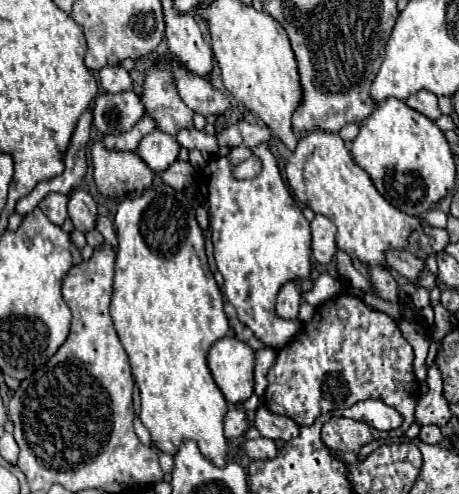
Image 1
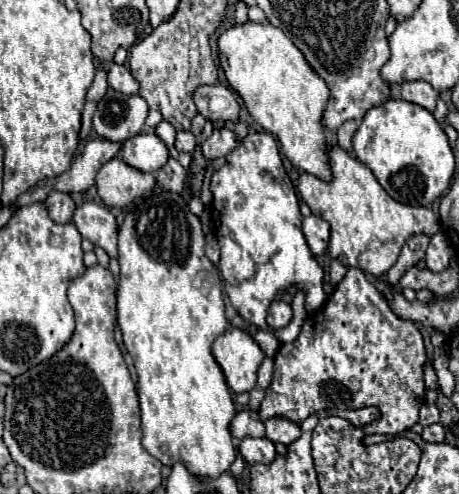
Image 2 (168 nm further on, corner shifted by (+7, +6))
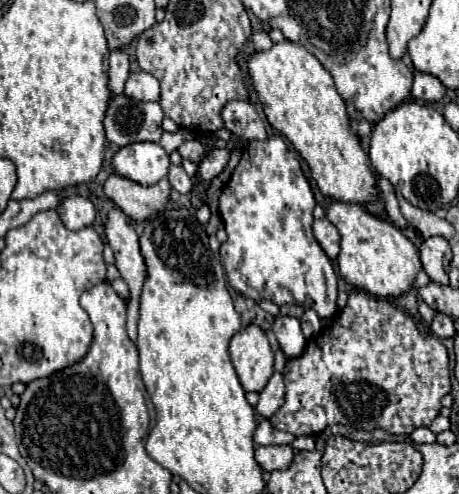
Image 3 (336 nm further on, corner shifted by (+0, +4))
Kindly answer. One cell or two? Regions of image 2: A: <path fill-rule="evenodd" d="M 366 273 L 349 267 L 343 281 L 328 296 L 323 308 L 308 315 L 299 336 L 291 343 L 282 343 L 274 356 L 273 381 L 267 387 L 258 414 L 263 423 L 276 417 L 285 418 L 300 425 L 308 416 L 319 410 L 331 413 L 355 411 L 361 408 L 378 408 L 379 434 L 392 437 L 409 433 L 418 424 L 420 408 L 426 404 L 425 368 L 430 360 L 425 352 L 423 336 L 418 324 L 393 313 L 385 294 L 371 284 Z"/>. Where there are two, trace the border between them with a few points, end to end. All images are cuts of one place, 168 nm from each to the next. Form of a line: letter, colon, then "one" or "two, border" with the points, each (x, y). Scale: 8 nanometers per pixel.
A: one

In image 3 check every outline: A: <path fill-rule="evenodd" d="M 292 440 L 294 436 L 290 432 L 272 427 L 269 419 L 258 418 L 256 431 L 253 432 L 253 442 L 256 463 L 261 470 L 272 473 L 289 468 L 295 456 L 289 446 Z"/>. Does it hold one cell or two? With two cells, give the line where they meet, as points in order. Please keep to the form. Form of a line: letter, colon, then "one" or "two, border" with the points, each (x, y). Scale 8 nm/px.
A: two, border (255, 445), (272, 444), (288, 445)

